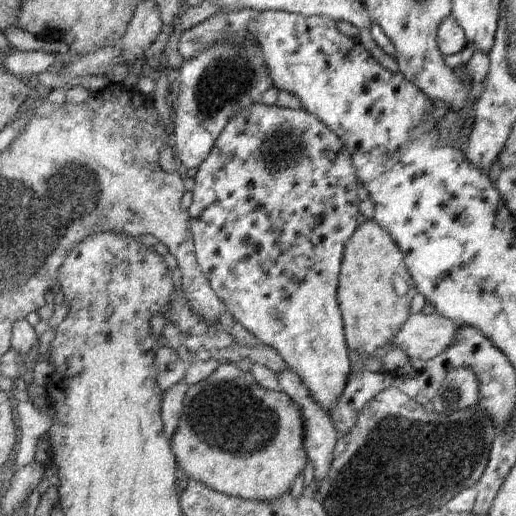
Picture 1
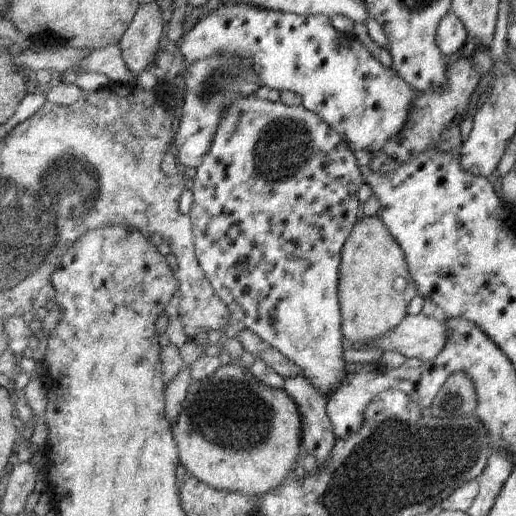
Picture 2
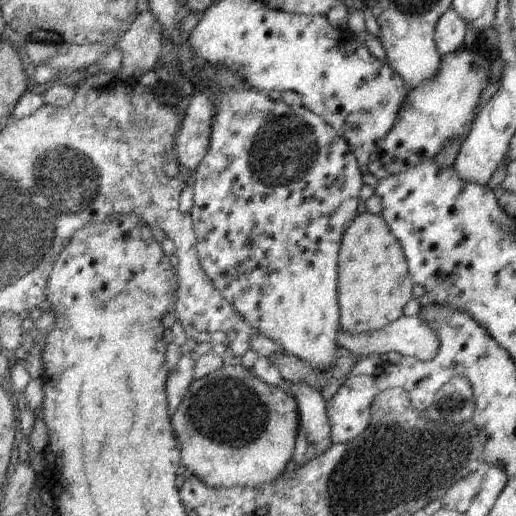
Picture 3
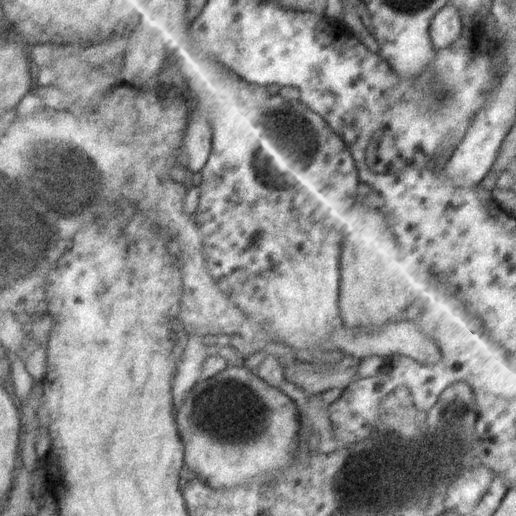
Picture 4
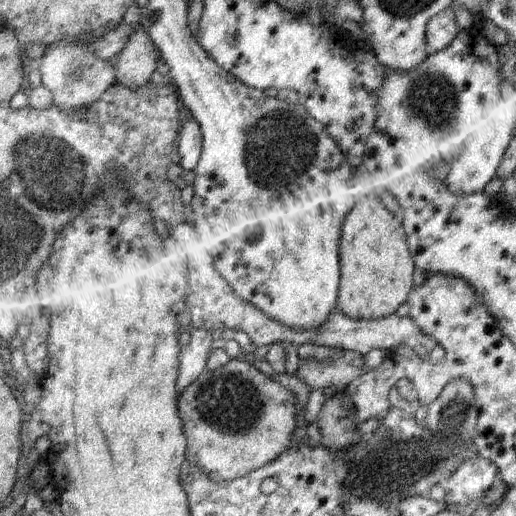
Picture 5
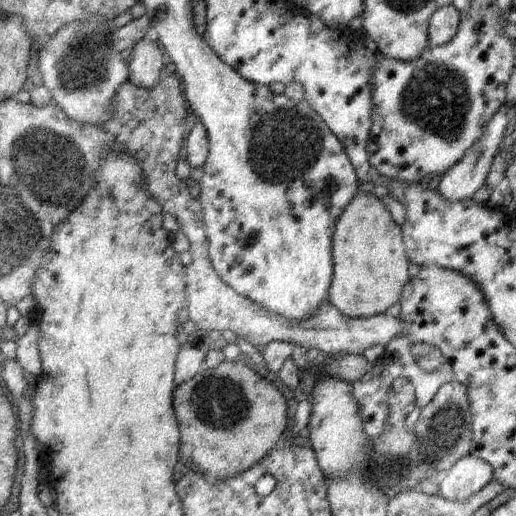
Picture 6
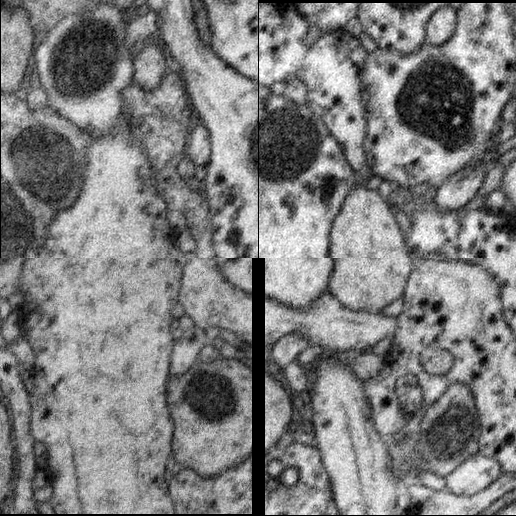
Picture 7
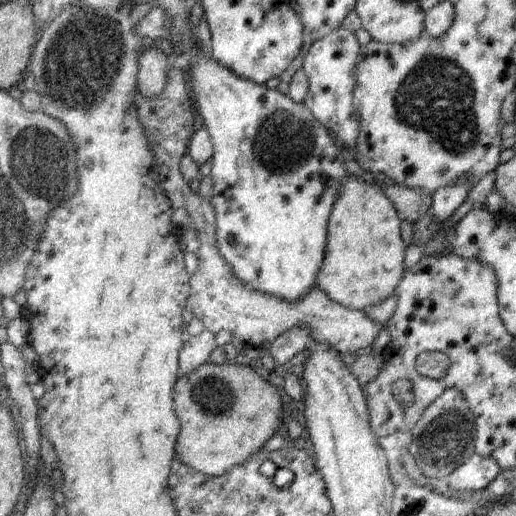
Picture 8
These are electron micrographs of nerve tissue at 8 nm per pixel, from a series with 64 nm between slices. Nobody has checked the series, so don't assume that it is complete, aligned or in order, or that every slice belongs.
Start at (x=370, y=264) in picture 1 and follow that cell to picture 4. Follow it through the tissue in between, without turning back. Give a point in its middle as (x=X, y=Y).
(x=379, y=283)

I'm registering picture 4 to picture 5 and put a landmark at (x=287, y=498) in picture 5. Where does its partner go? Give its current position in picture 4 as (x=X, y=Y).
(x=285, y=503)

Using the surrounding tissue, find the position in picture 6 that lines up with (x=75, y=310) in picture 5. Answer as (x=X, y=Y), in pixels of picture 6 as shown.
(x=71, y=314)

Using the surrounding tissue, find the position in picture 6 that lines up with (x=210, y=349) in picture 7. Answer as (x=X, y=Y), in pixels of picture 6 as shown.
(x=217, y=352)

